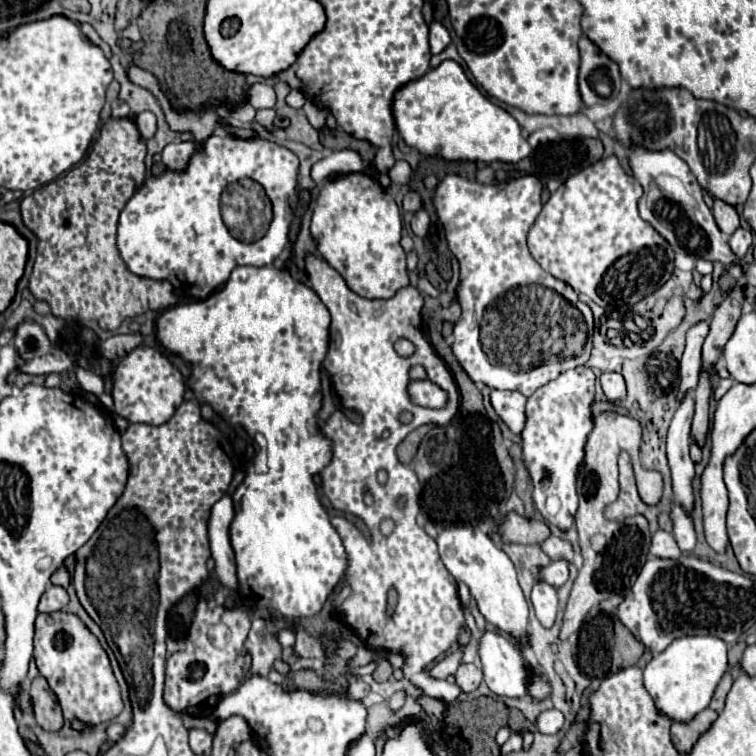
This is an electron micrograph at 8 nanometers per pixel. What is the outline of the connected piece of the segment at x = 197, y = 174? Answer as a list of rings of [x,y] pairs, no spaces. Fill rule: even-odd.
[[[211,135],[203,143],[203,153],[195,153],[189,161],[189,167],[183,173],[165,171],[159,177],[149,177],[141,189],[129,199],[125,209],[119,217],[117,227],[117,247],[121,251],[121,257],[131,273],[149,277],[149,279],[165,279],[165,273],[171,273],[171,279],[177,279],[177,289],[187,293],[193,299],[207,299],[217,287],[221,287],[231,271],[239,265],[251,265],[251,267],[265,267],[271,265],[287,247],[289,243],[289,193],[295,193],[297,187],[297,167],[299,159],[289,149],[263,139],[237,139],[233,135]],[[243,177],[251,177],[259,181],[269,195],[273,195],[273,223],[271,231],[255,243],[241,243],[233,239],[221,219],[219,213],[219,197],[223,189]]]

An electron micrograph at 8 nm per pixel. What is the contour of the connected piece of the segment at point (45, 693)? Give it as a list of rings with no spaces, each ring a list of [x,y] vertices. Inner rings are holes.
[[[37,675],[31,681],[29,695],[31,695],[33,713],[35,713],[37,723],[47,731],[59,731],[61,725],[63,725],[61,707],[59,707],[55,693],[51,691],[51,687],[47,685],[47,681],[41,675]]]

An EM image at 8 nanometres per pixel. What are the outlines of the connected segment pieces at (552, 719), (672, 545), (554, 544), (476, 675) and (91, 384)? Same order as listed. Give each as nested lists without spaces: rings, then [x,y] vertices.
[[[547,709],[543,713],[539,713],[539,717],[535,719],[535,725],[539,727],[541,733],[545,735],[553,735],[557,733],[561,727],[563,727],[563,713],[557,711],[557,709]]]
[[[659,529],[655,535],[653,535],[653,541],[651,541],[651,547],[649,547],[649,555],[653,557],[663,557],[663,559],[677,559],[681,555],[675,539],[671,533]]]
[[[551,535],[547,537],[543,543],[541,543],[541,549],[551,557],[551,559],[567,559],[567,561],[573,561],[573,549],[571,545],[557,537],[557,535]]]
[[[463,663],[457,673],[455,673],[455,679],[457,679],[457,685],[461,687],[463,693],[471,693],[479,687],[479,683],[483,681],[483,671],[475,665],[467,665]]]
[[[75,369],[75,377],[77,377],[77,383],[83,391],[89,391],[89,393],[103,393],[103,381],[97,373],[93,373],[91,369]]]

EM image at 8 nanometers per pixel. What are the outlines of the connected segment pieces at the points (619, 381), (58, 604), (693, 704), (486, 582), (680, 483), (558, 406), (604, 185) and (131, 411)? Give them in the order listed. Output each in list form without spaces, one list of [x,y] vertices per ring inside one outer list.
[[[605,373],[601,375],[601,387],[603,387],[603,393],[607,395],[609,401],[619,401],[619,399],[625,399],[627,395],[627,389],[625,389],[625,379],[619,375],[619,373]]]
[[[49,585],[39,601],[39,613],[53,613],[53,611],[63,611],[65,605],[69,603],[69,595],[63,587]]]
[[[687,635],[675,639],[663,653],[655,655],[643,669],[645,689],[653,697],[659,711],[673,721],[689,721],[703,711],[727,671],[727,645],[713,635]]]
[[[447,527],[437,537],[439,555],[447,571],[461,583],[465,583],[473,595],[473,599],[479,605],[479,611],[483,617],[497,625],[499,629],[515,635],[525,643],[527,637],[527,601],[523,597],[523,591],[517,581],[515,565],[507,557],[503,549],[499,549],[489,535],[485,535],[479,527]]]
[[[687,395],[671,421],[667,433],[667,459],[673,477],[673,501],[683,505],[687,511],[693,509],[691,479],[695,475],[695,463],[689,457],[689,427],[693,421],[693,399]]]
[[[575,367],[565,373],[561,373],[557,379],[549,381],[541,389],[537,389],[529,399],[527,399],[527,423],[523,429],[523,459],[527,463],[527,469],[533,479],[533,501],[537,511],[545,517],[545,521],[561,527],[561,531],[571,529],[575,521],[575,511],[577,511],[577,489],[573,477],[573,469],[579,467],[583,461],[583,447],[589,431],[593,429],[591,421],[591,403],[595,395],[595,375],[589,367]]]
[[[617,157],[601,159],[569,177],[543,205],[529,231],[529,251],[533,259],[553,277],[571,285],[577,293],[589,295],[601,307],[615,307],[621,301],[637,303],[657,291],[673,273],[673,249],[639,217],[637,201],[643,195],[637,179],[623,171]]]
[[[139,345],[125,355],[113,371],[113,411],[129,423],[147,423],[159,427],[167,423],[185,395],[185,381],[179,369],[157,349]]]

